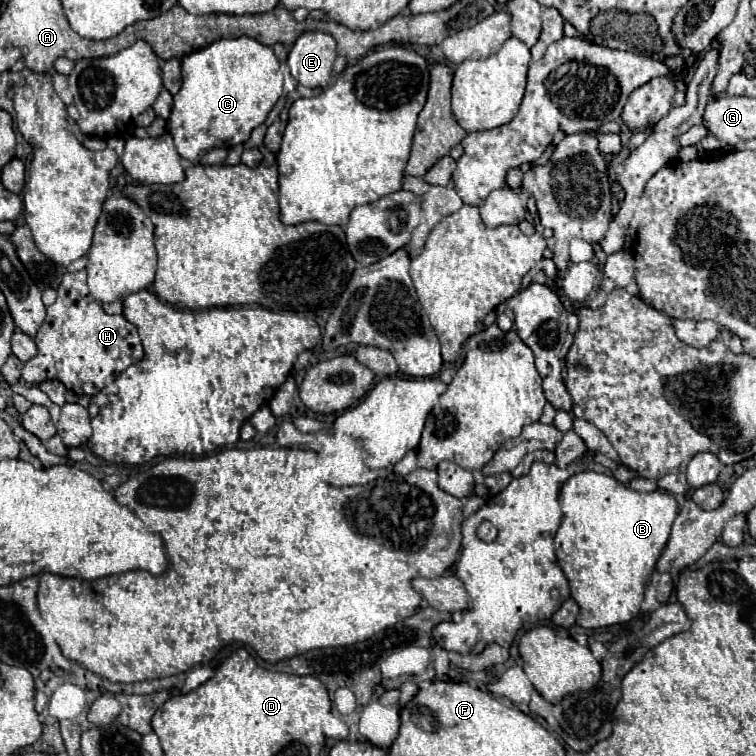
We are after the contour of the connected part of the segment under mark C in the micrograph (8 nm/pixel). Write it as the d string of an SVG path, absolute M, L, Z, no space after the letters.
M250 37L220 39L202 51L190 53L182 61L182 79L184 79L182 89L174 95L174 107L168 119L168 127L180 157L184 157L190 163L198 163L210 149L220 147L230 149L234 145L246 143L252 129L256 129L266 121L270 109L282 97L282 85L284 85L284 77L280 73L280 61L274 55L274 51L266 45L256 43Z

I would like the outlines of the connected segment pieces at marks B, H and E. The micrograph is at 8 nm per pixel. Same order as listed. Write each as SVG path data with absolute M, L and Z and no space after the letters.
M580 471L562 487L562 511L564 521L554 537L558 545L556 557L570 581L572 599L580 605L578 625L584 629L598 629L634 619L640 613L644 593L648 589L648 577L670 539L670 529L678 515L674 495L660 489L652 493L638 493L610 475Z
M86 271L66 273L58 287L56 301L48 307L46 321L36 337L38 353L20 365L22 379L28 383L42 383L56 379L74 389L78 395L92 397L110 385L124 369L142 361L144 349L138 339L138 329L122 315L106 315L98 301L88 295Z
M306 31L292 45L288 55L290 73L306 87L325 88L329 85L338 57L338 47L332 35L320 31Z

